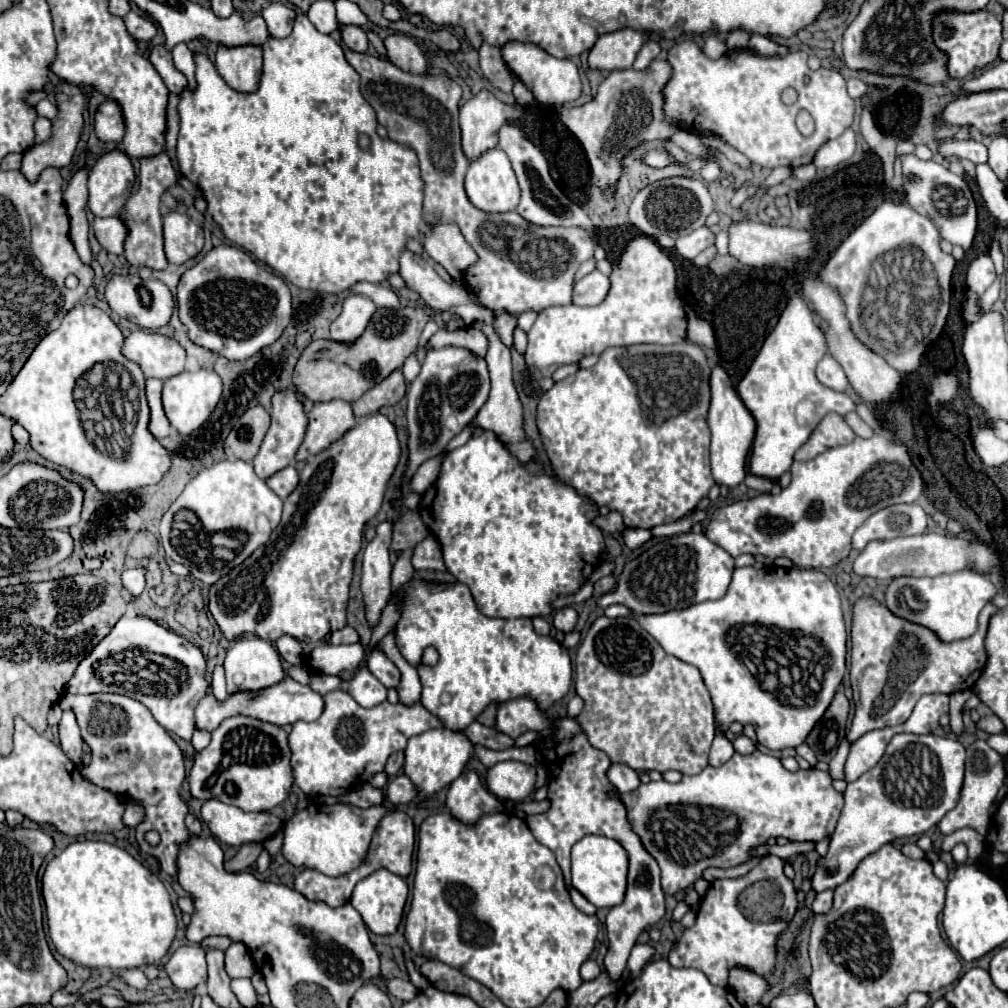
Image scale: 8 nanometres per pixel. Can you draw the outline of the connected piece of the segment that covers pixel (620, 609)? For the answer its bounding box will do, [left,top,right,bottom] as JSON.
[604,604,632,618]

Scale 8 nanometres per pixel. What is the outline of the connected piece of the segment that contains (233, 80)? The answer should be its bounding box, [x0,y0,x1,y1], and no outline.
[216,46,262,92]

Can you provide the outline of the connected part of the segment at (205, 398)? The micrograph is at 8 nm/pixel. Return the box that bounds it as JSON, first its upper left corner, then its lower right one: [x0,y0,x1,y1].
[162,368,222,434]

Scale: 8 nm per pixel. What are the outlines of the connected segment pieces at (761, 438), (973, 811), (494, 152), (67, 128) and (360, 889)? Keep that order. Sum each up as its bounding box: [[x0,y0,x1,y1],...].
[[738,294,856,480],[938,740,1006,836],[466,148,520,212],[20,92,84,182],[350,868,408,934]]

